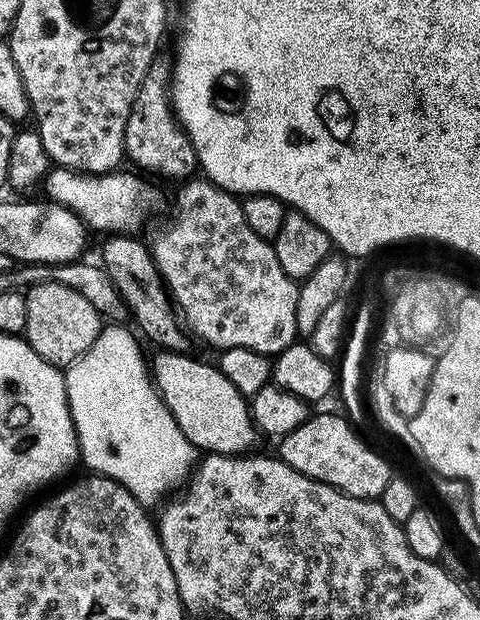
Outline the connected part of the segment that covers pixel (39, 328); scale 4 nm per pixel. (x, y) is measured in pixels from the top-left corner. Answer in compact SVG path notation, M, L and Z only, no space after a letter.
M48 282L28 287L25 294L27 300L27 324L24 339L33 351L52 366L67 368L75 360L95 344L103 329L103 315L95 312L79 292L71 288L63 288L63 284Z

